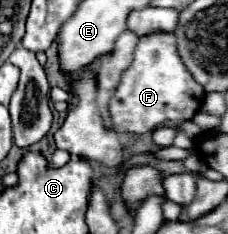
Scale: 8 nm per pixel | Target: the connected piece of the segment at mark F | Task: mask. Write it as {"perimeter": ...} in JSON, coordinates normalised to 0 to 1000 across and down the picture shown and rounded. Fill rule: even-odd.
{"perimeter":[[[675,128],[667,145],[614,154],[579,274],[535,308],[526,359],[474,444],[474,479],[509,564],[658,573],[728,513],[754,513],[763,530],[842,513],[851,487],[886,462],[895,410],[895,368],[842,333],[798,248],[781,239],[772,145]]]}

